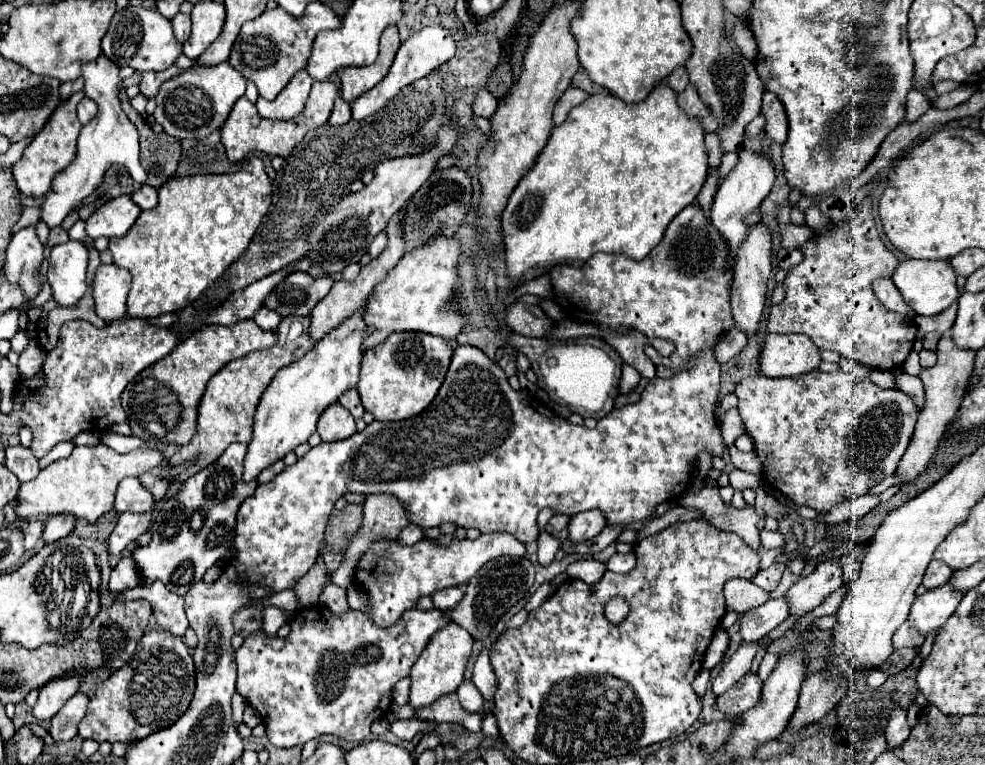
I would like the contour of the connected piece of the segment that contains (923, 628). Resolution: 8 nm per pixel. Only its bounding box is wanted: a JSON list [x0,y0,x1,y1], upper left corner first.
[907,586,959,636]

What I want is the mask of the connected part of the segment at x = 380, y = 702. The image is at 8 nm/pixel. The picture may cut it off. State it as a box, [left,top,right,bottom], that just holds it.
[237,608,453,748]

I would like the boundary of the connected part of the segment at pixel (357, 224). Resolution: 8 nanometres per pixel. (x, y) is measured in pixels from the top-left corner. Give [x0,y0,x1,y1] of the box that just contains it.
[307,122,459,272]

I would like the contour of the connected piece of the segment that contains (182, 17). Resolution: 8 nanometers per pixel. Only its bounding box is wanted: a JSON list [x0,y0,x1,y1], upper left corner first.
[171,12,191,44]

